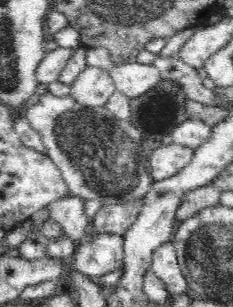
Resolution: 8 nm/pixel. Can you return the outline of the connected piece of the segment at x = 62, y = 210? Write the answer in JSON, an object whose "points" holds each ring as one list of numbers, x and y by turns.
{"points":[[65,196,48,204,49,217,62,226,62,232,72,241,81,240,91,231,92,220,85,215,84,199,77,196]]}

